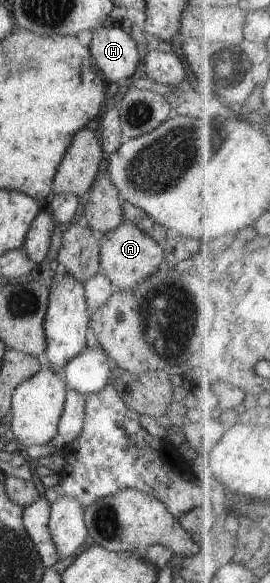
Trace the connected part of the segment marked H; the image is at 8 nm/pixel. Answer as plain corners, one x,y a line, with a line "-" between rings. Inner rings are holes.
117,23
109,27
100,26
93,30
88,48
100,73
105,74
107,81
119,86
135,74
141,56
131,35

